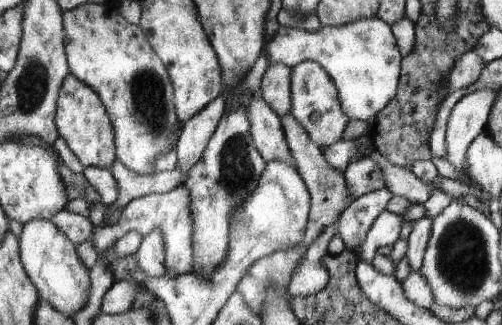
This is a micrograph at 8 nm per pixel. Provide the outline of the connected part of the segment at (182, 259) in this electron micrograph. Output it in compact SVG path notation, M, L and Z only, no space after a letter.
M184 185L173 188L166 194L149 194L131 200L123 212L117 224L107 226L92 233L93 244L97 244L95 252L97 255L106 252L113 243L120 240L127 232L137 232L141 238L145 238L151 230L161 232L163 240L163 250L165 254L165 276L175 278L175 275L187 275L192 273L191 260L193 255L193 220L191 220L191 200L189 200L189 190Z

